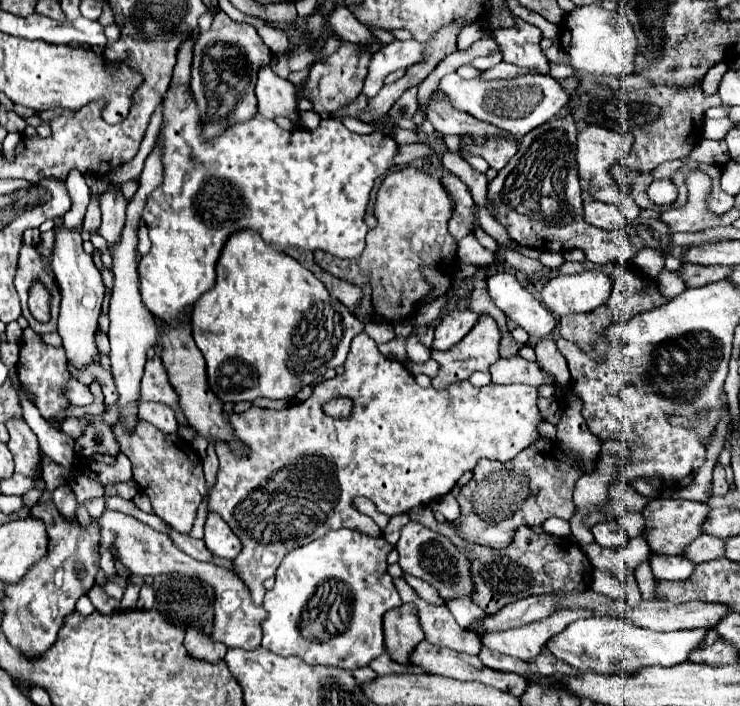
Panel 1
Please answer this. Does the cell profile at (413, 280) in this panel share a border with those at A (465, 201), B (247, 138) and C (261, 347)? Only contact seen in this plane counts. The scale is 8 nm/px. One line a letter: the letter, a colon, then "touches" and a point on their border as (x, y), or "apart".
A: touches (453, 209)
B: touches (342, 258)
C: touches (358, 318)

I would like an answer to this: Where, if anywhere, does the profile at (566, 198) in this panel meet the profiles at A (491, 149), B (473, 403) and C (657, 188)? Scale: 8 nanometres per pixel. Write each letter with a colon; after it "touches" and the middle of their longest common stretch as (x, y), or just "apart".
A: touches (510, 158)
B: apart
C: apart

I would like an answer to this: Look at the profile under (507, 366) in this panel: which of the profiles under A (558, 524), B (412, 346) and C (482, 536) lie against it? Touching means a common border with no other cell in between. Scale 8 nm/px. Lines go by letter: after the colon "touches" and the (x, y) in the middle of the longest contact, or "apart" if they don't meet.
A: apart
B: apart
C: apart

